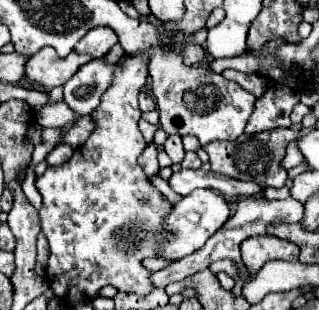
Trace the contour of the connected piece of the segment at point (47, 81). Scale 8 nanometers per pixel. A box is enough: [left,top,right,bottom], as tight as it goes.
[25,48,89,90]

